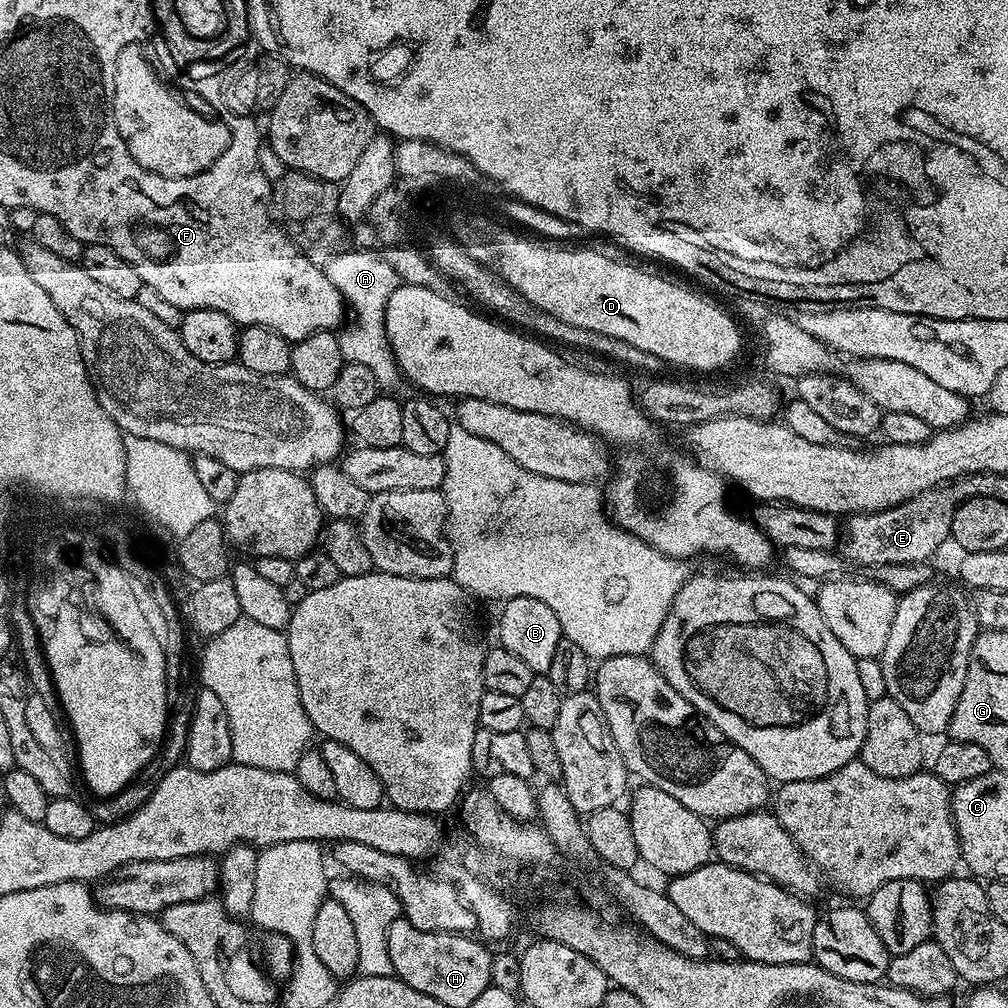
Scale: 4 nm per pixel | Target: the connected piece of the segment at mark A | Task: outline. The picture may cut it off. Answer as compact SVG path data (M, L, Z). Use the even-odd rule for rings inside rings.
M342 250L332 256L324 265L324 272L327 278L332 282L335 289L340 292L347 307L353 312L356 320L356 326L345 325L338 334L339 345L341 347L342 358L347 364L364 366L370 370L377 382L377 389L382 392L398 392L401 386L404 386L403 373L397 366L396 359L393 358L392 348L389 346L388 335L385 330L385 310L389 304L391 294L399 288L401 281L397 272L388 264L383 255L379 253L366 252L364 250Z

